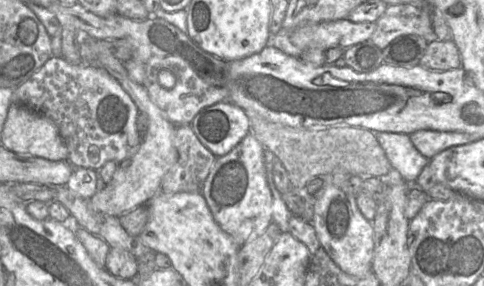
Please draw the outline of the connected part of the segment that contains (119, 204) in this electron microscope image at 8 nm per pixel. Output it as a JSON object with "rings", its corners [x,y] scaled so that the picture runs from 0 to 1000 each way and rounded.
{"rings":[[[205,185],[198,220],[190,224],[211,234],[238,273],[281,364],[287,392],[300,395],[306,413],[306,451],[285,528],[273,549],[246,570],[229,636],[186,692],[186,710],[196,738],[246,759],[281,724],[304,717],[331,668],[337,619],[368,552],[366,524],[357,507],[362,437],[316,357],[295,297],[269,273],[254,217],[227,185]]]}

